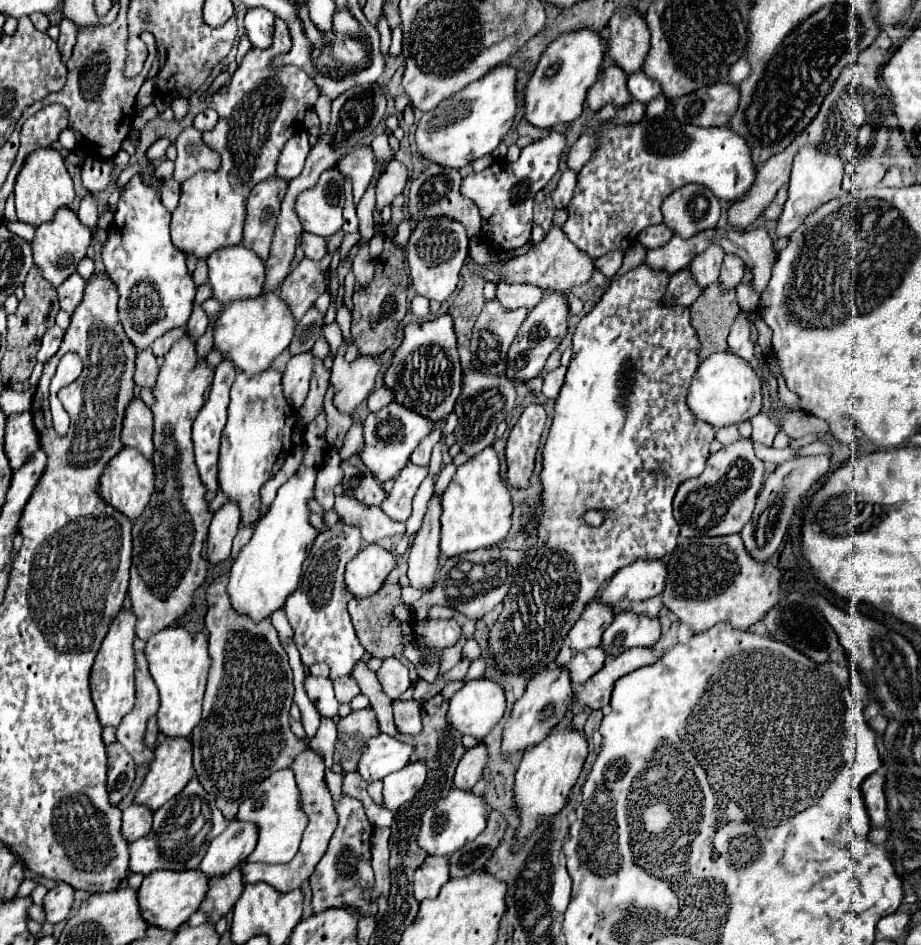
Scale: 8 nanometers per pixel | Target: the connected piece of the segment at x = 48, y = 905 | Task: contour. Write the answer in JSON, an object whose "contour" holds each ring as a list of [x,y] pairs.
{"contour":[[[57,883],[57,887],[53,887],[45,895],[43,909],[45,909],[49,923],[61,923],[69,917],[69,911],[71,911],[73,901],[75,901],[73,895],[75,895],[75,891],[67,883]]]}

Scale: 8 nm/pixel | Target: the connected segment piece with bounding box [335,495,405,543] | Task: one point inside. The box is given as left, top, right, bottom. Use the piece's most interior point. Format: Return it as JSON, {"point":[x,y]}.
{"point":[372,520]}

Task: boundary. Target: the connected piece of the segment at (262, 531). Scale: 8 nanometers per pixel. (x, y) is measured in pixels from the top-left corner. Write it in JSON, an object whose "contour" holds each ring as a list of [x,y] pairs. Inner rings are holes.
{"contour":[[[321,411],[303,431],[303,461],[297,473],[279,487],[275,501],[261,517],[261,521],[255,523],[251,541],[239,551],[231,567],[231,579],[227,585],[231,605],[237,607],[239,613],[245,613],[255,621],[261,621],[263,617],[269,617],[275,609],[281,609],[285,605],[287,595],[297,589],[301,565],[307,559],[315,537],[319,535],[319,531],[309,523],[309,501],[315,497],[317,471],[331,449],[325,431],[327,419],[325,411]]]}

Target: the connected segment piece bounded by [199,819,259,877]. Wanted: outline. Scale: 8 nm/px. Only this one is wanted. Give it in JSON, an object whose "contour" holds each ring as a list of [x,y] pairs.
{"contour":[[[231,819],[229,827],[211,841],[199,869],[207,873],[207,877],[229,873],[235,865],[243,863],[247,855],[255,849],[257,837],[259,831],[255,823]]]}

